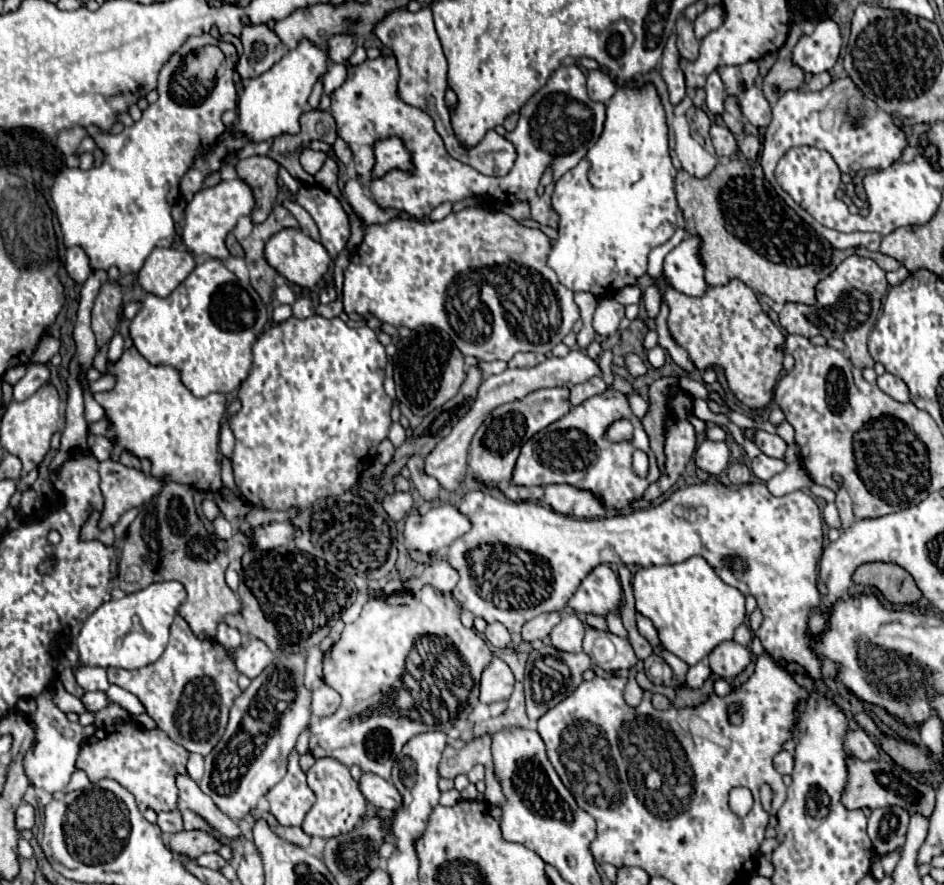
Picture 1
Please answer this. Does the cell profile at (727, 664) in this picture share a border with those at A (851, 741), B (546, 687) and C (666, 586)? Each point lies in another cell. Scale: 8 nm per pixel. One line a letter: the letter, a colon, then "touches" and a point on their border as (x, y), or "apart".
A: apart
B: apart
C: touches (717, 645)

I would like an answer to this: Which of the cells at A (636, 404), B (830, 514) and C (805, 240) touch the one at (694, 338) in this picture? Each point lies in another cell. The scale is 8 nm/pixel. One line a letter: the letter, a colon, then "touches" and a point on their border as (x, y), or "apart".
A: apart
B: apart
C: touches (741, 281)

